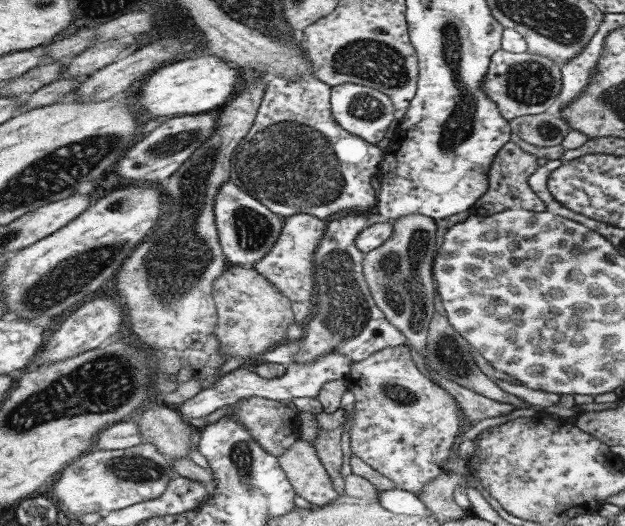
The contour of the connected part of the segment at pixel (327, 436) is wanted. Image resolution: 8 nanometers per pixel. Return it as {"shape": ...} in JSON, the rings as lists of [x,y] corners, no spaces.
{"shape":[[[337,427],[337,430],[325,431],[318,429],[317,439],[314,442],[314,449],[317,452],[319,460],[324,469],[332,479],[334,490],[338,494],[345,492],[344,477],[341,477],[339,471],[343,467],[343,449],[341,449],[341,436],[344,427]]]}

